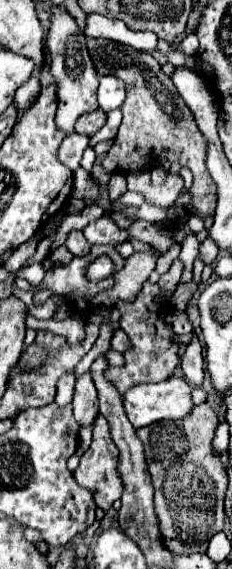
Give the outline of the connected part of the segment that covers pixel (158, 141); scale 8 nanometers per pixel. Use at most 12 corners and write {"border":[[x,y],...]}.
{"border":[[88,38],[98,76],[126,84],[104,170],[180,162],[194,214],[214,214],[204,136],[158,60]]}

